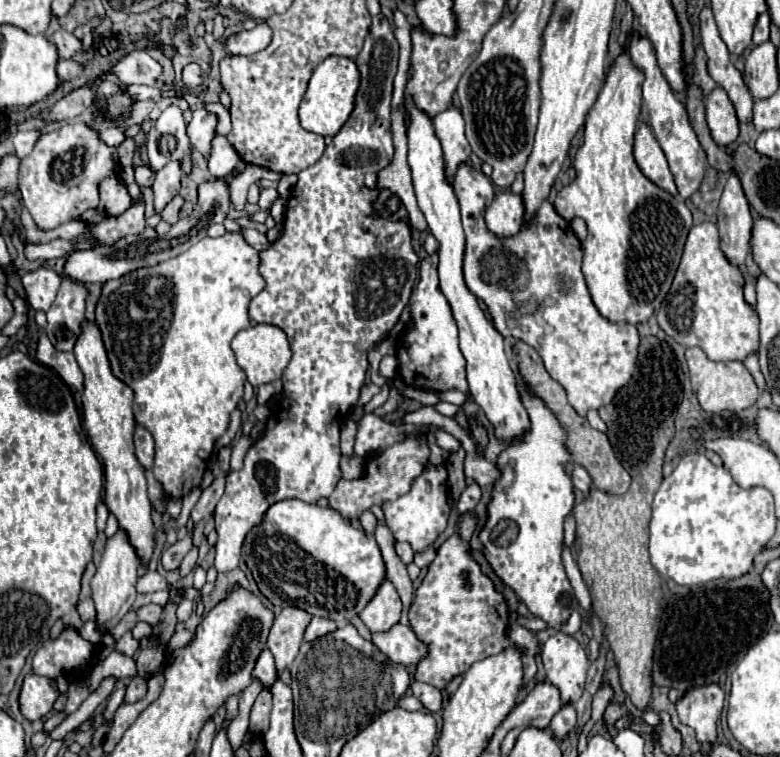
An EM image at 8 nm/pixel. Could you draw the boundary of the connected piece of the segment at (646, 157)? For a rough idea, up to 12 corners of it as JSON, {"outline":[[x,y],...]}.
{"outline":[[638,125],[634,159],[642,173],[676,195],[664,151],[650,125]]}

